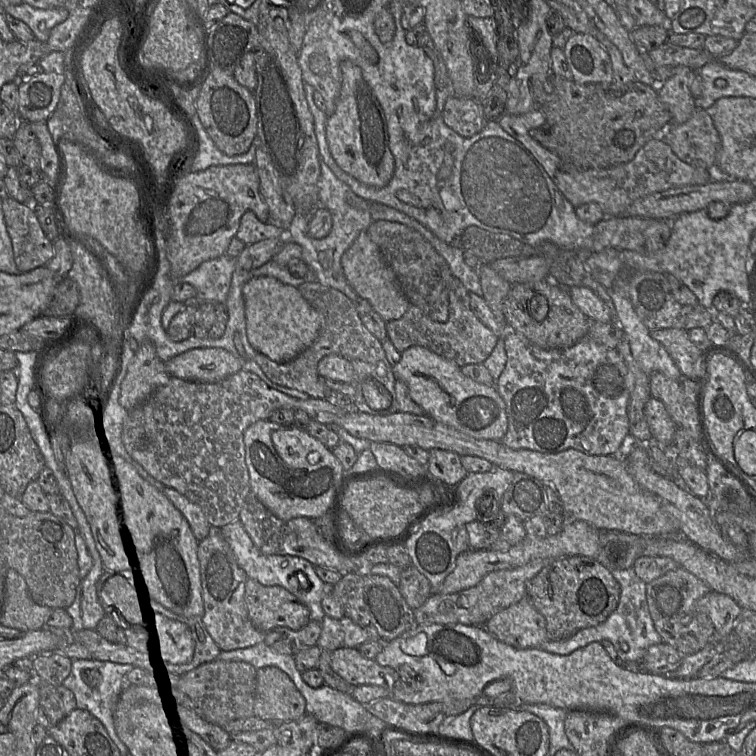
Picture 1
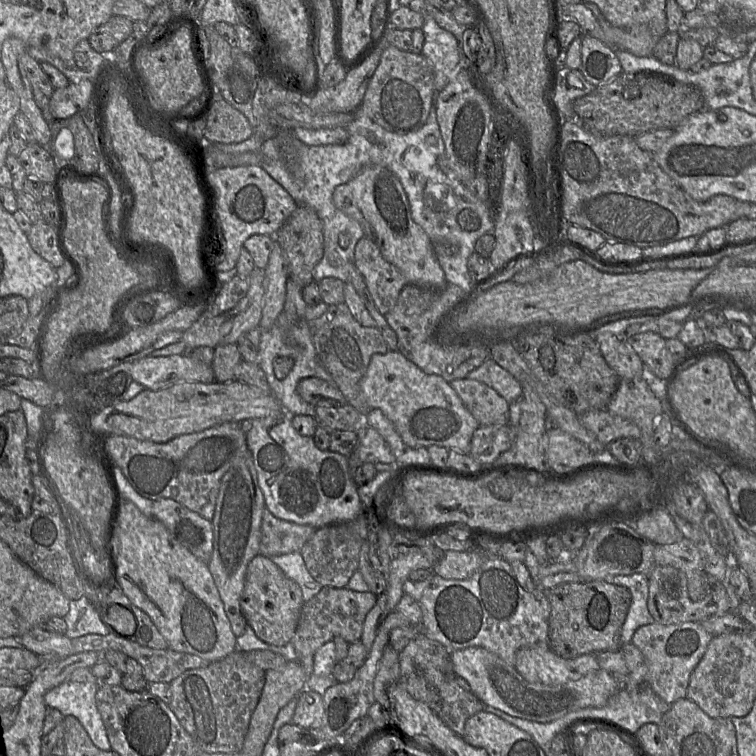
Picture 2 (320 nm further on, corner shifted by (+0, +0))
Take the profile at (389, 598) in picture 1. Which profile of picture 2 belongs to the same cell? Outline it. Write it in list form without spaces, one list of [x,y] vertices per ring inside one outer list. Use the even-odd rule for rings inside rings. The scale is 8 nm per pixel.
[[[420,631],[399,654],[400,681],[414,699],[428,705],[452,731],[463,737],[466,721],[483,711],[484,704],[471,690],[459,685],[450,654],[444,645]]]

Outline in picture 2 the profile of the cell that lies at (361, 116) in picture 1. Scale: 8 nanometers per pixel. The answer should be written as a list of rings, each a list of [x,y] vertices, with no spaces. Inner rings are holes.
[[[380,165],[364,167],[349,182],[337,186],[332,198],[337,209],[361,225],[364,235],[376,243],[387,262],[398,268],[407,284],[436,291],[448,285],[429,237],[413,221],[404,188],[389,168]]]

